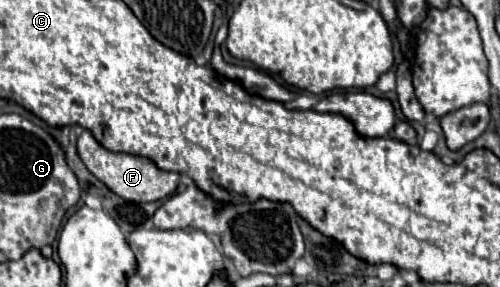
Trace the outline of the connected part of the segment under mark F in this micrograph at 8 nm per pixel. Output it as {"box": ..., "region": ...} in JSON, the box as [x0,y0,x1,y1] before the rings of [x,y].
{"box":[78,130,180,202],"region":[[[84,130],[78,136],[78,154],[80,154],[82,162],[86,164],[86,168],[100,182],[104,182],[114,194],[118,194],[120,198],[124,198],[128,202],[154,202],[154,200],[162,200],[162,198],[174,194],[174,190],[178,186],[178,180],[180,180],[180,174],[160,170],[150,158],[106,150],[88,130]]]}

